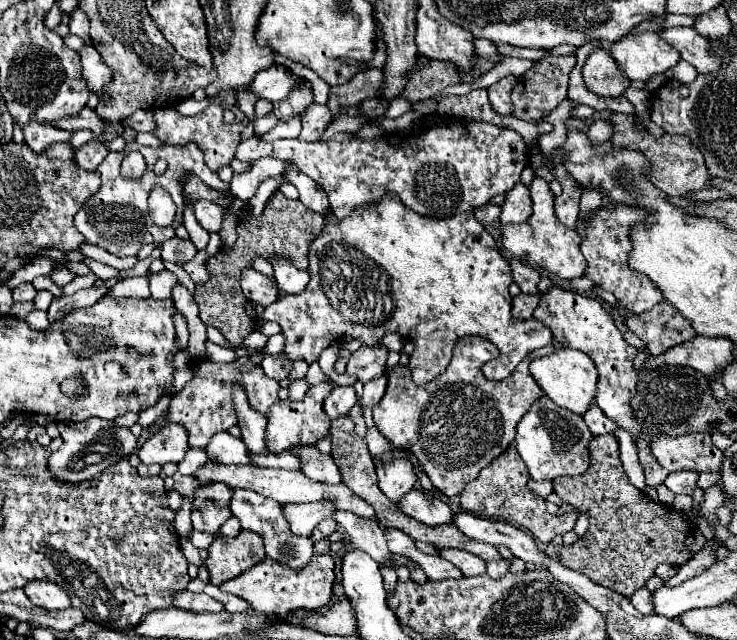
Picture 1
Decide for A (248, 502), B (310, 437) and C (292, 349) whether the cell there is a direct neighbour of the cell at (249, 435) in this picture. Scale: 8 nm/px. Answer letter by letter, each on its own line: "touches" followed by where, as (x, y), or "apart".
A: apart
B: touches (264, 435)
C: apart

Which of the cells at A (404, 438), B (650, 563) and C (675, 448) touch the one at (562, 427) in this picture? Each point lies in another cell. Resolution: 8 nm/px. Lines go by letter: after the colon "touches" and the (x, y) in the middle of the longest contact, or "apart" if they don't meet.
A: touches (522, 416)
B: touches (587, 467)
C: apart

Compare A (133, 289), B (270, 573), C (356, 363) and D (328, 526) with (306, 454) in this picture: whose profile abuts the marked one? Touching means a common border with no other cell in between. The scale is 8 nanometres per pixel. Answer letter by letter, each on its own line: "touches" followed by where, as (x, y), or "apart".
A: apart
B: apart
C: apart
D: apart

